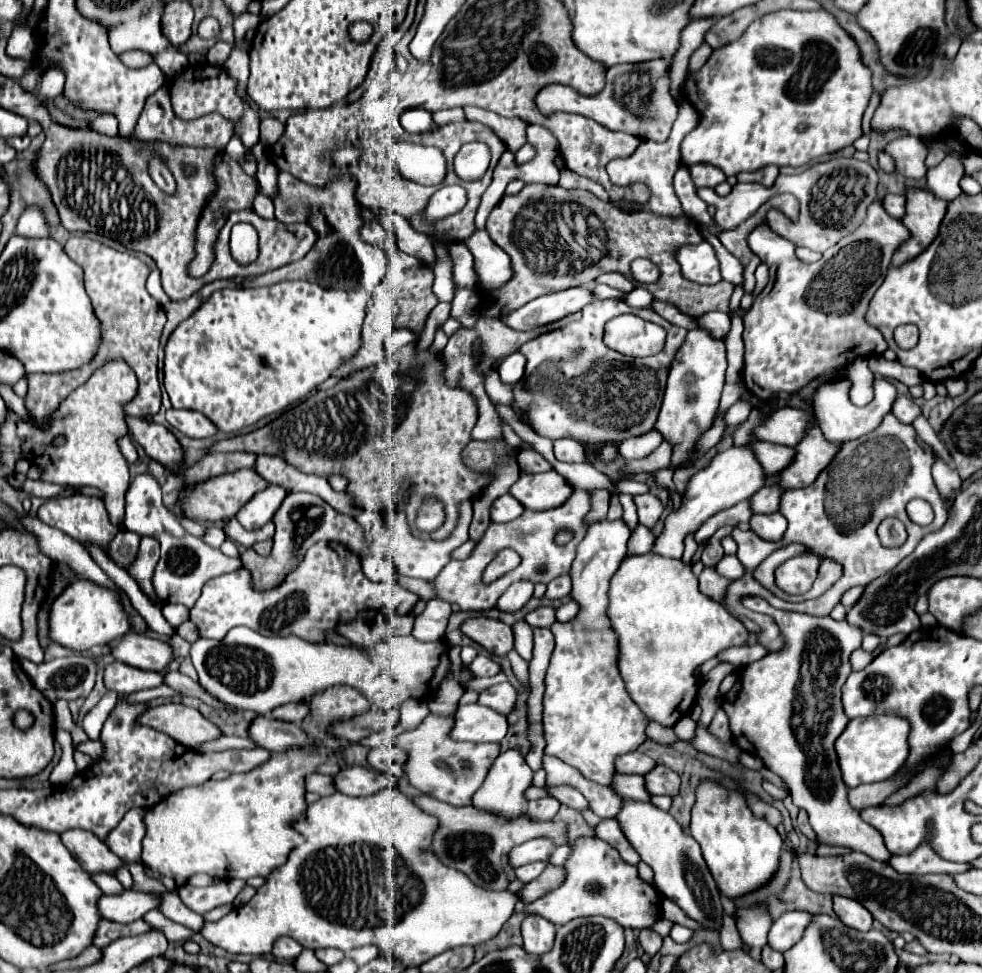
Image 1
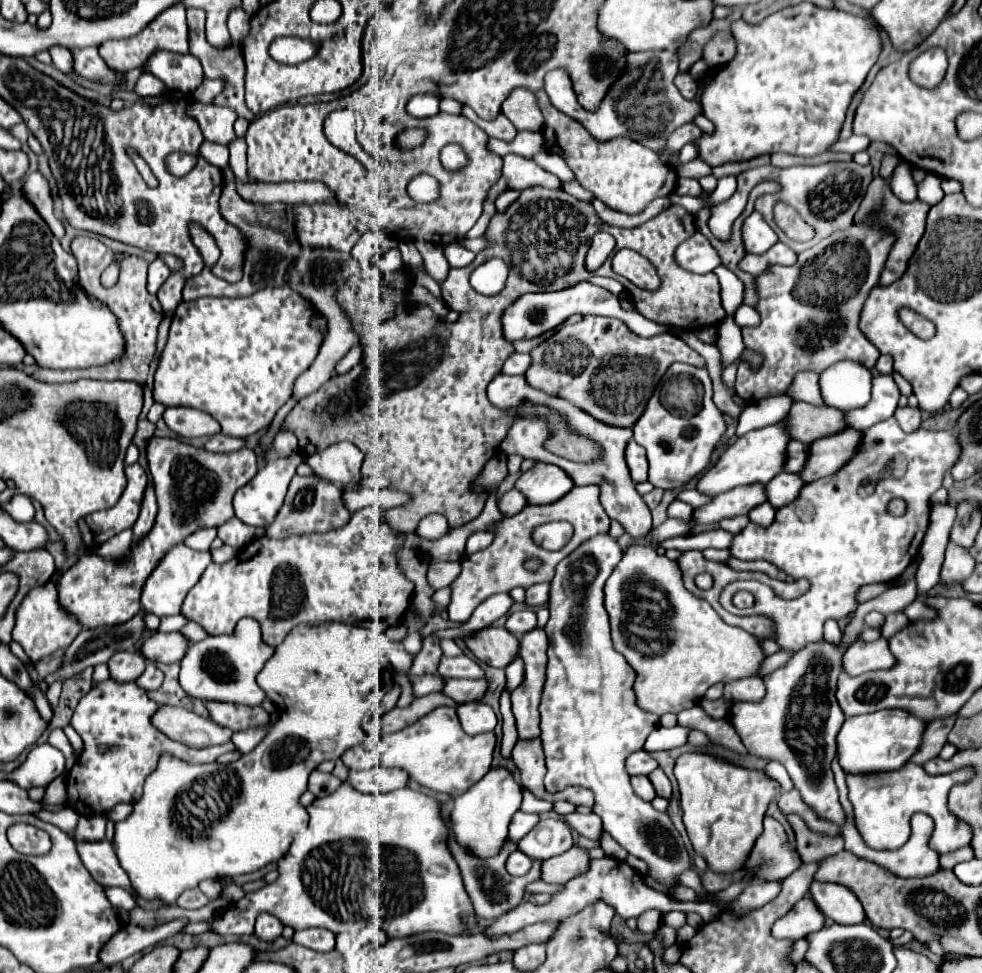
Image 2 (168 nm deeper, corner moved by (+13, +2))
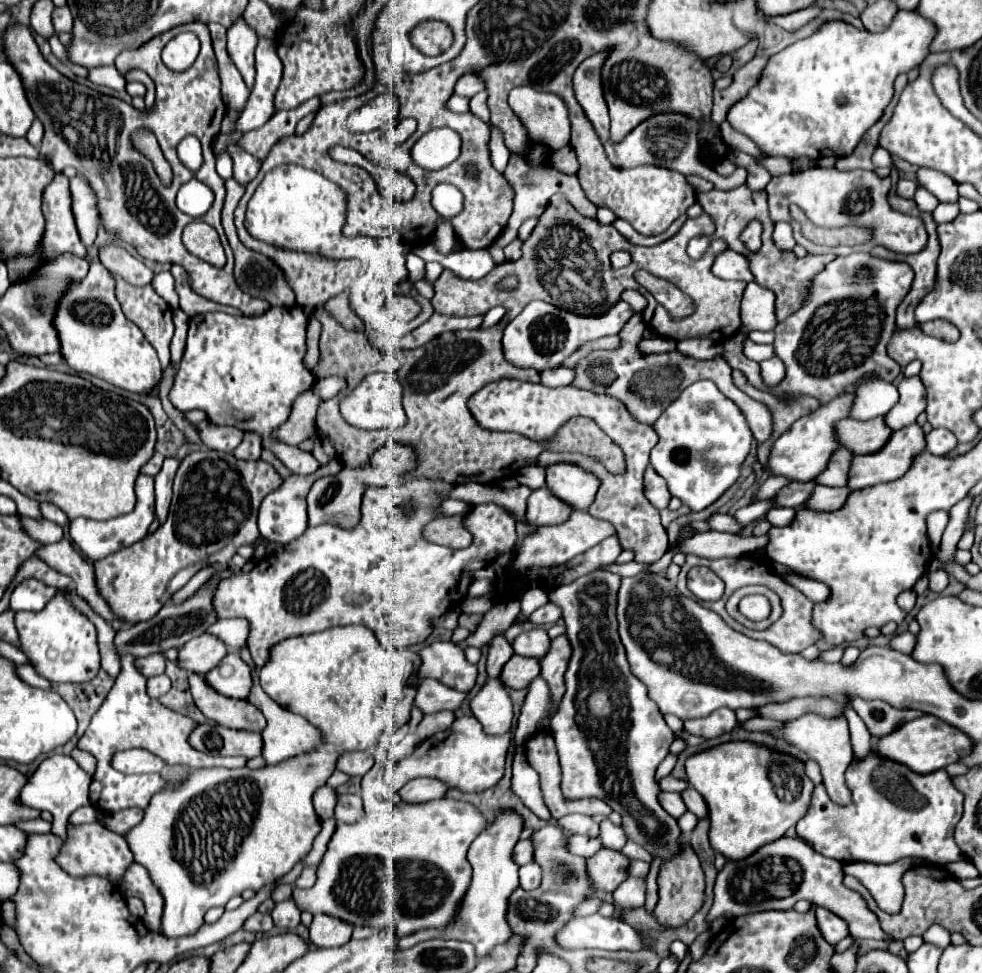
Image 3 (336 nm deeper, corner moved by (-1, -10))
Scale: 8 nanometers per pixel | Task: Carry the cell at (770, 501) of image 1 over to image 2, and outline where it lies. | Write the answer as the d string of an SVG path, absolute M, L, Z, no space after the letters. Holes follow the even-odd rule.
M780 473L766 483L766 499L770 505L774 505L774 509L780 509L798 497L802 485L804 481L798 475Z

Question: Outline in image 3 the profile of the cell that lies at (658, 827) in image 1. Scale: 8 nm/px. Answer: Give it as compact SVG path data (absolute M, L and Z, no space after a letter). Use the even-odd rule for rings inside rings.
M592 571L568 585L550 589L550 601L562 609L566 623L566 635L572 643L572 659L566 671L566 693L562 697L558 713L552 717L552 735L556 739L560 765L562 765L562 791L568 799L598 797L606 801L614 811L622 815L622 827L630 839L646 847L652 855L660 855L662 861L672 859L678 853L678 839L682 831L676 819L668 815L658 803L660 787L654 781L656 767L668 755L668 747L674 741L674 733L666 725L658 705L648 697L646 685L632 675L626 661L624 645L618 637L616 623L616 593L620 577L606 571Z

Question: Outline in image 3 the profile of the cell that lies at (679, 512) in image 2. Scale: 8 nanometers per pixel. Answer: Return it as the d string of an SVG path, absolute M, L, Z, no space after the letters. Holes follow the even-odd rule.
M716 513L716 515L712 515L708 521L710 521L712 529L735 535L739 535L744 528L744 526L739 524L731 515L724 513Z

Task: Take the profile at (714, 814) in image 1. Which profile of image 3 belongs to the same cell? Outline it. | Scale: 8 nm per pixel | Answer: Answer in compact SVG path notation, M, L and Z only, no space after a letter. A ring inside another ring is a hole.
M730 741L686 759L688 783L706 799L710 809L710 845L726 859L742 859L768 841L780 839L808 811L814 783L804 773L804 761L774 753L750 741ZM778 757L778 789L770 771Z

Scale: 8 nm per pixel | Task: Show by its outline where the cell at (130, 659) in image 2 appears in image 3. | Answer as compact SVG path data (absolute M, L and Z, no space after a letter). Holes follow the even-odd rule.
M152 653L148 657L140 657L136 659L136 667L140 669L140 673L144 677L152 677L152 675L160 675L166 669L166 657L164 653Z

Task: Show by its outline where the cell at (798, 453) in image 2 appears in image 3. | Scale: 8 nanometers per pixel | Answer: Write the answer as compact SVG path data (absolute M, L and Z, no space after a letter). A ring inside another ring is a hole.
M838 449L830 463L828 463L828 469L824 473L820 473L816 477L816 481L820 485L828 485L828 487L844 487L848 483L848 469L850 469L850 463L852 463L852 457L854 453L850 449Z

